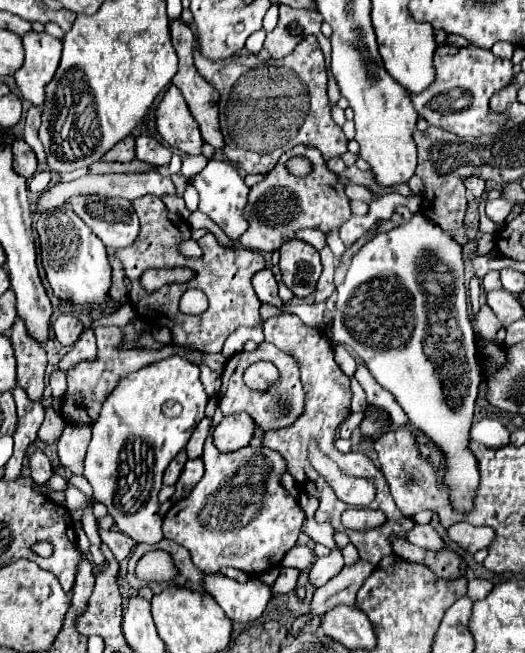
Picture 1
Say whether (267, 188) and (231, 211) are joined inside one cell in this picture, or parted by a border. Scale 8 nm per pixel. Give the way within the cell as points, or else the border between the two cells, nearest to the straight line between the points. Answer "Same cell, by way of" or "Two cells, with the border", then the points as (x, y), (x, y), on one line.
Two cells, with the border (237, 244), (239, 237), (248, 227), (248, 223), (242, 214), (250, 188)

